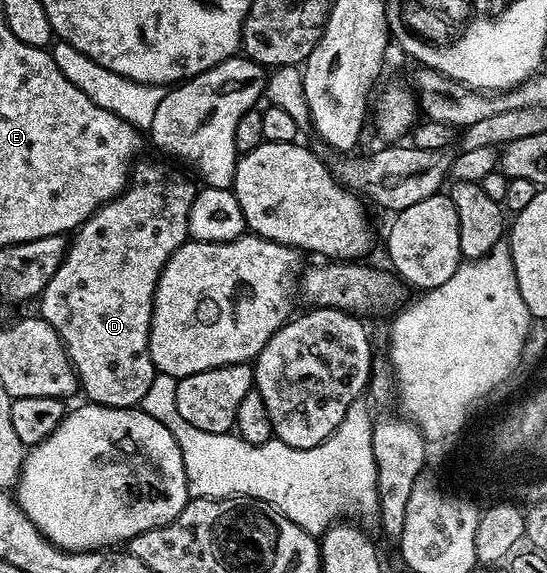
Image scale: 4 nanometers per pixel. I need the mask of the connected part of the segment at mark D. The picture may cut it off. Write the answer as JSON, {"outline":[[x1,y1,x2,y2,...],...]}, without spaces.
{"outline":[[144,160,133,164,128,188,91,213,71,234,68,250,58,271,54,271,50,283,46,283,44,292,38,298,39,316,50,323,60,336,60,342,72,360,79,388,82,393,84,389,88,396,85,398,93,405,115,409,139,406,142,395,146,395,150,383,154,383,156,378,156,368,150,359,154,291,170,255,174,255,174,251,189,240,190,207,198,192,197,182,187,172,179,173,168,165]]}

